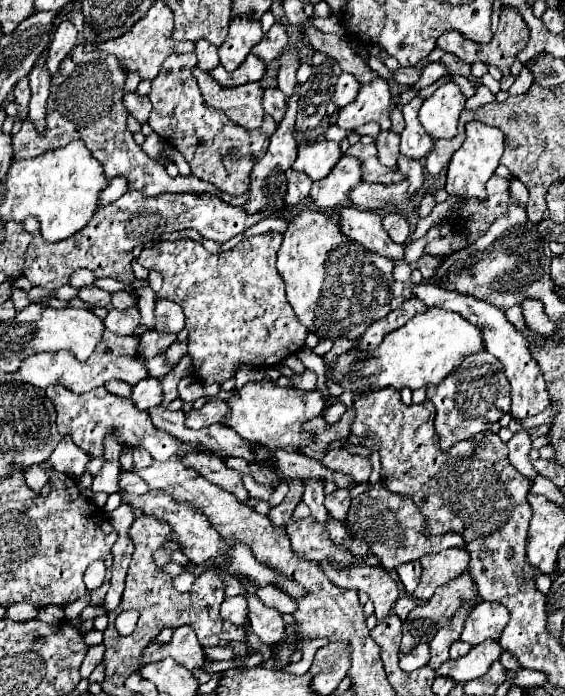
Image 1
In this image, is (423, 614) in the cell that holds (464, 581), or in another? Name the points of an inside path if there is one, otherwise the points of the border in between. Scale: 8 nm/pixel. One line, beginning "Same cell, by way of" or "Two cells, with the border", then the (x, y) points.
Same cell, by way of (452, 592), (435, 613)

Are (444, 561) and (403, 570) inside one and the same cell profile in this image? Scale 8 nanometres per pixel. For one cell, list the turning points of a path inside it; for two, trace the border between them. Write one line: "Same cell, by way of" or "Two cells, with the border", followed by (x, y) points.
Two cells, with the border (412, 596), (412, 593), (416, 590), (416, 587), (418, 586), (418, 583), (420, 583), (421, 579), (422, 566), (420, 560)

